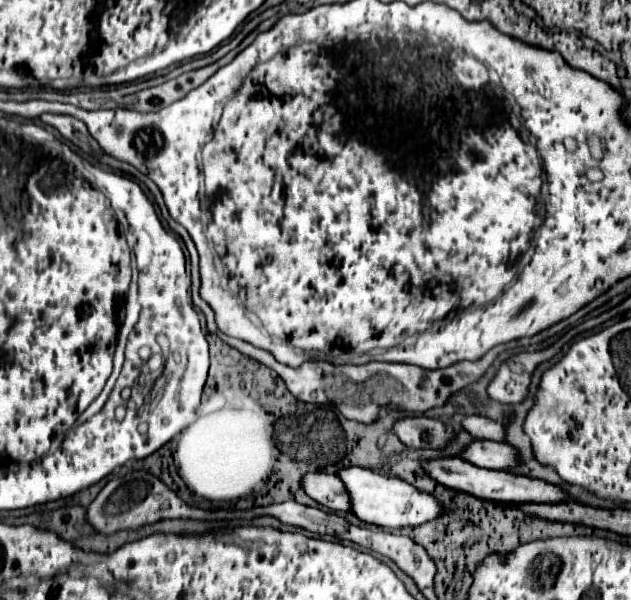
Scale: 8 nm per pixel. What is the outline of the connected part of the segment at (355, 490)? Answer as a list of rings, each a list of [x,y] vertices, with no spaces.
[[[350,466],[344,470],[338,470],[336,476],[344,482],[350,498],[350,508],[352,512],[362,520],[386,528],[402,528],[402,526],[418,526],[428,520],[434,520],[442,510],[440,502],[436,502],[430,494],[424,494],[410,486],[408,482],[392,476],[378,474],[368,468],[360,466]]]

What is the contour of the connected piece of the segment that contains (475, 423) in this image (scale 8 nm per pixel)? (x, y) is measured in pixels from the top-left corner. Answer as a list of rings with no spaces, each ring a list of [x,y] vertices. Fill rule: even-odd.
[[[478,414],[462,416],[462,422],[460,424],[474,438],[486,438],[486,440],[496,440],[496,442],[500,442],[504,438],[504,426],[500,422],[488,420],[488,418],[478,416]]]

